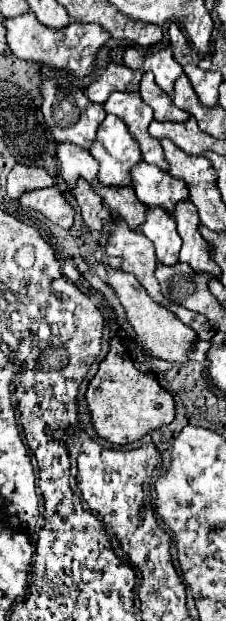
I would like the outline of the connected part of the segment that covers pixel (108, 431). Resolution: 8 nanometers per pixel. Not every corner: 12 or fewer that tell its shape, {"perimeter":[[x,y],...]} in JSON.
{"perimeter":[[118,337],[86,389],[98,437],[126,445],[174,419],[174,399]]}

